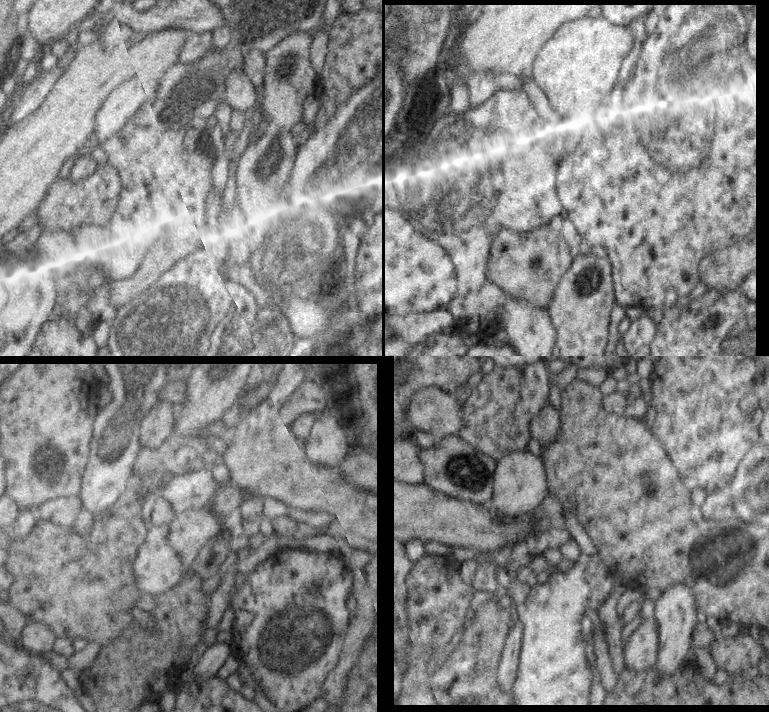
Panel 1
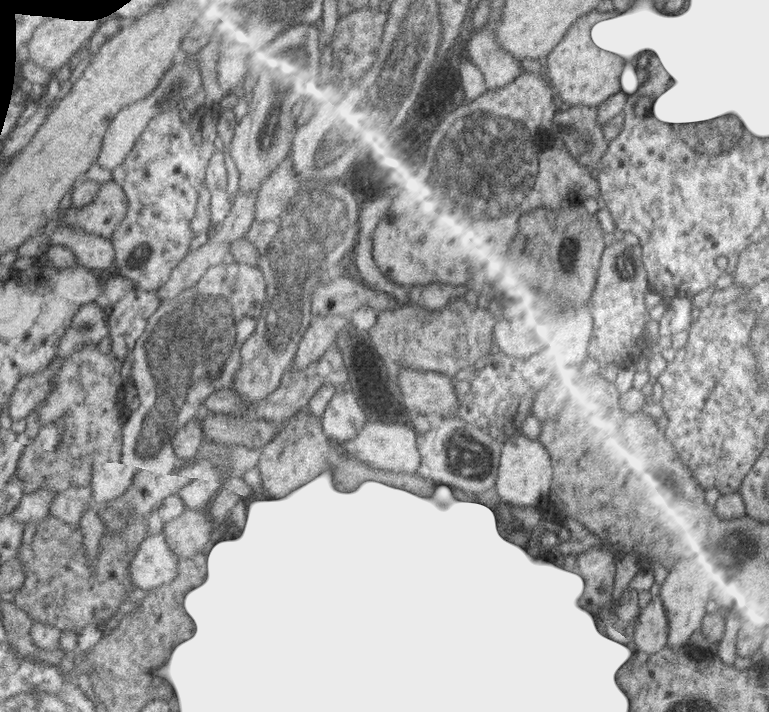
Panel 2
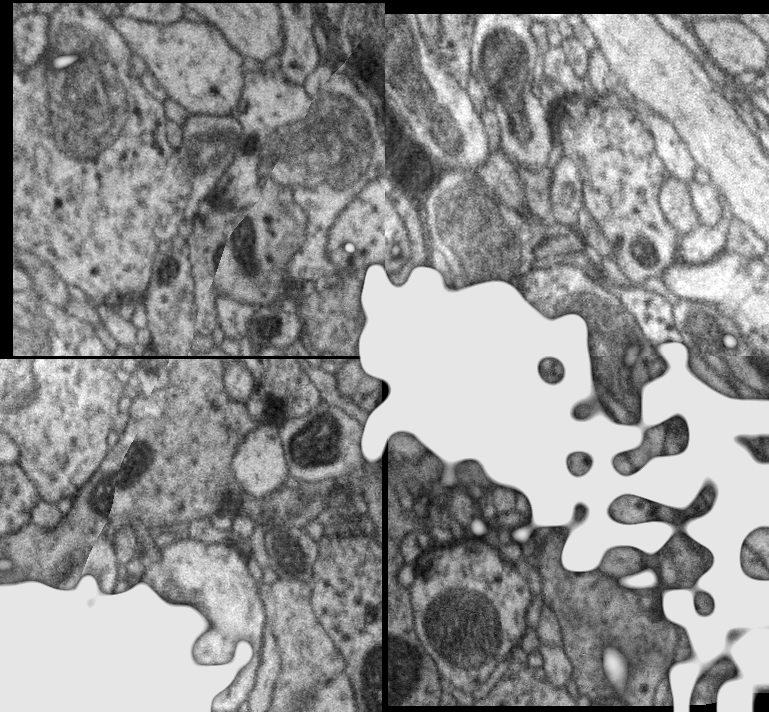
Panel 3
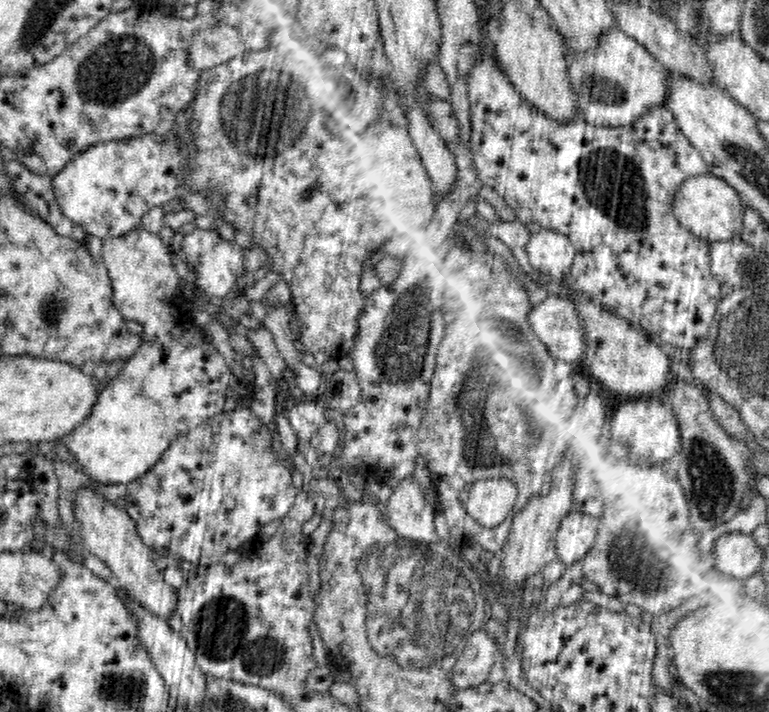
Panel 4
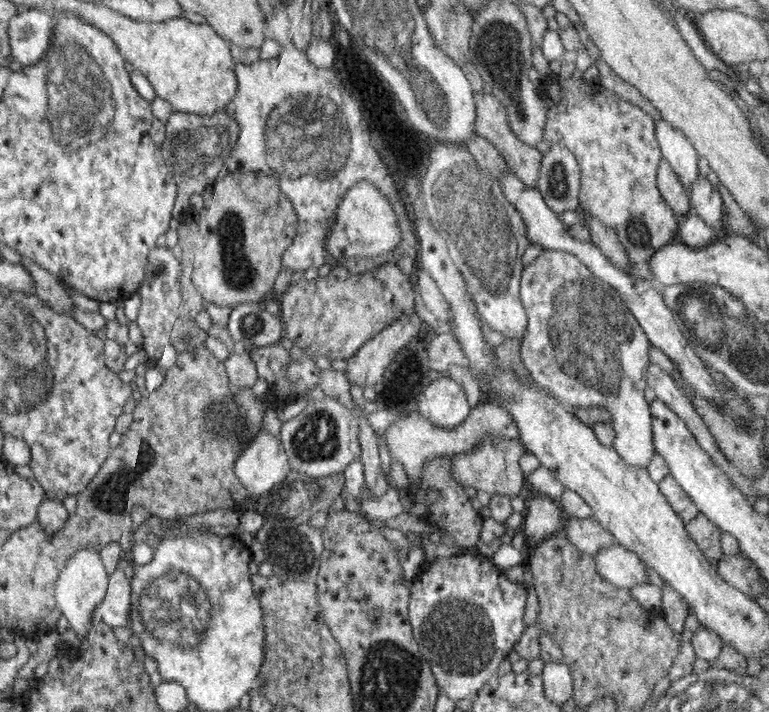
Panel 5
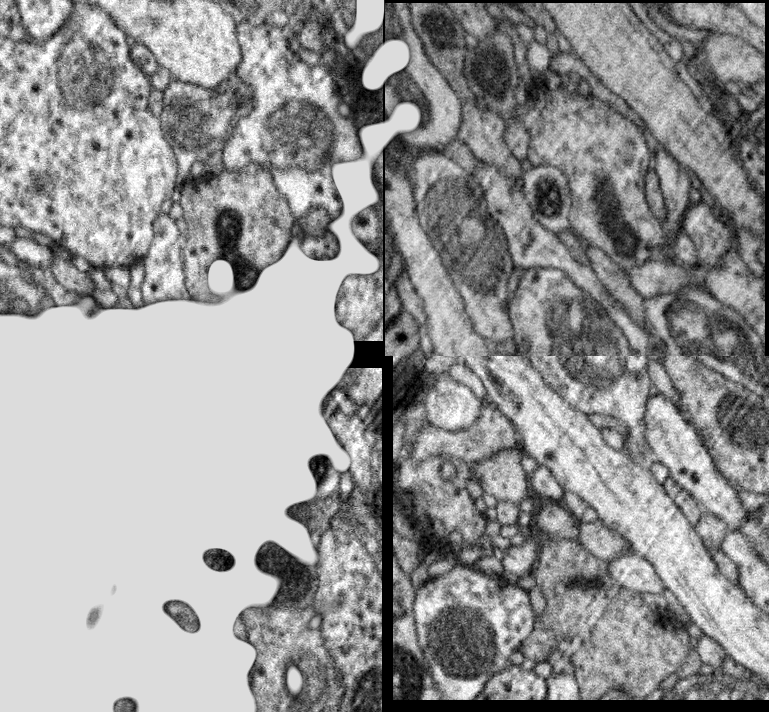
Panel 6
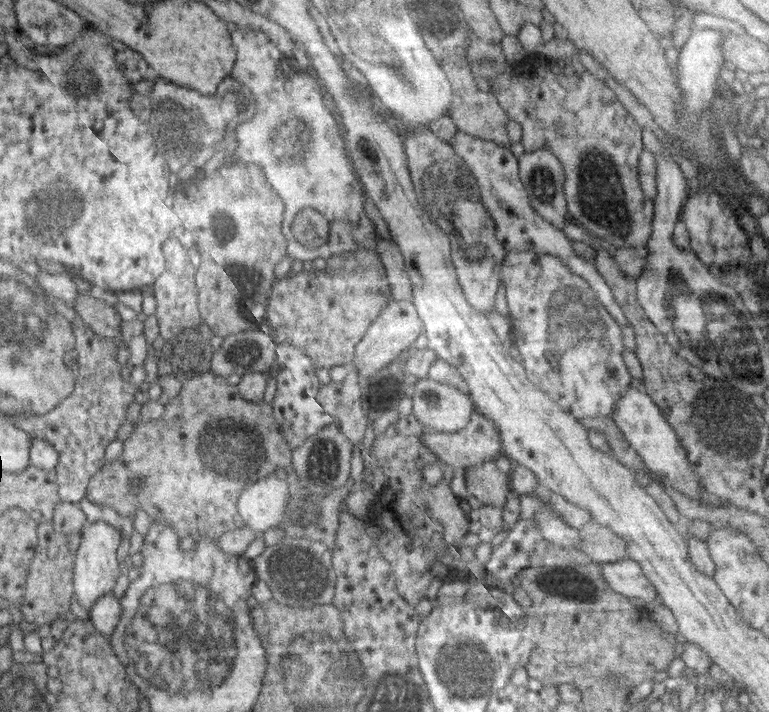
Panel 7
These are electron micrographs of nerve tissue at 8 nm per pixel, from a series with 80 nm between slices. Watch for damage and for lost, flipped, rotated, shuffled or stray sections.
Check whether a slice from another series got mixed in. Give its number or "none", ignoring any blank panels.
4

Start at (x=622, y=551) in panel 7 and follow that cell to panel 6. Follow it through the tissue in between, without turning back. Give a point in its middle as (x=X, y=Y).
(x=596, y=538)

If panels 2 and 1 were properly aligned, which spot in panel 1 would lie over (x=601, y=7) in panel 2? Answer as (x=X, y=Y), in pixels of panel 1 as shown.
(x=586, y=15)

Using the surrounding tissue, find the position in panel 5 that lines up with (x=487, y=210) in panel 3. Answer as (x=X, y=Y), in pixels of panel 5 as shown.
(x=484, y=197)

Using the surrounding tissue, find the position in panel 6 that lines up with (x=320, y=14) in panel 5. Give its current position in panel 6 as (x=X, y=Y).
(x=313, y=14)

